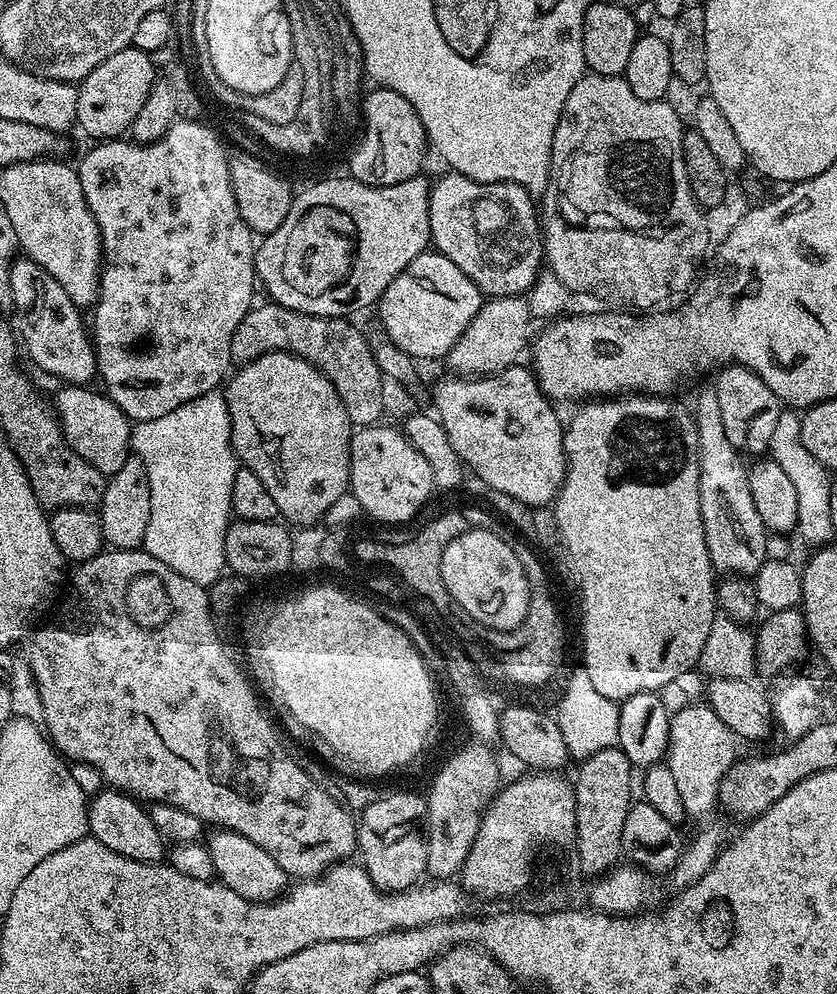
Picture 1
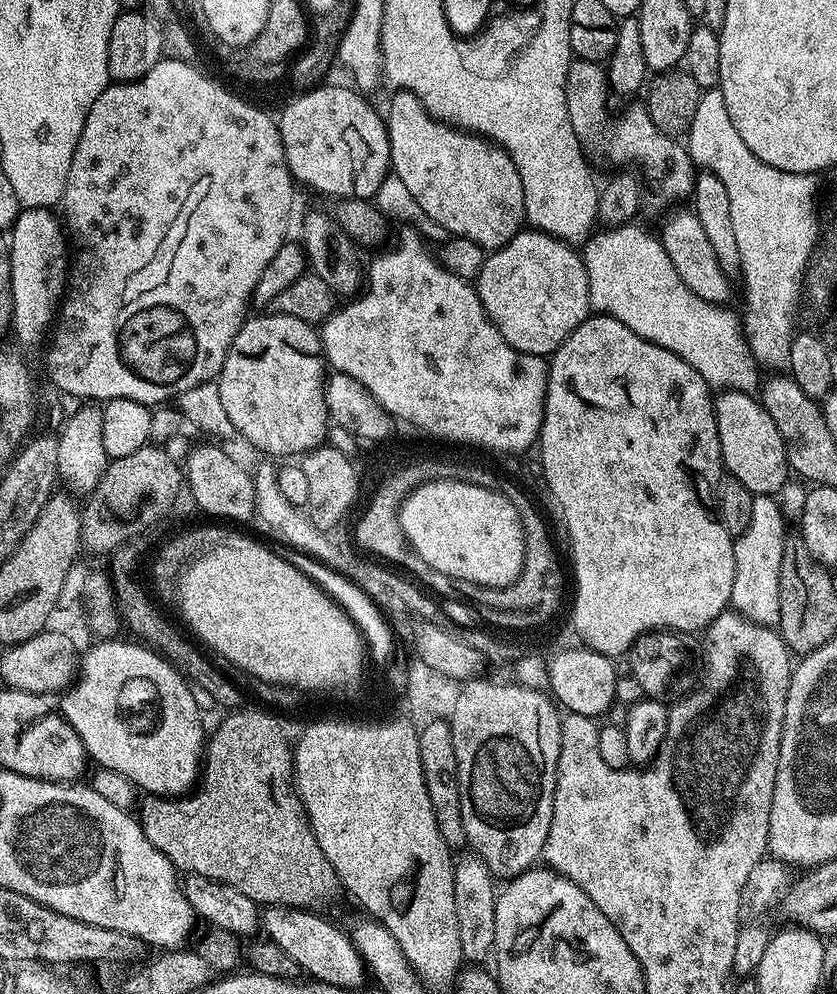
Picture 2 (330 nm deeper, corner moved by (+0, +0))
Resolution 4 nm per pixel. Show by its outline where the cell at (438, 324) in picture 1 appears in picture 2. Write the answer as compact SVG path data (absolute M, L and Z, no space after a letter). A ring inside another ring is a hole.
M522 230L501 248L489 251L474 287L502 338L506 338L514 350L531 356L547 357L555 352L557 346L590 315L590 286L586 282L583 255L571 243L546 232Z

